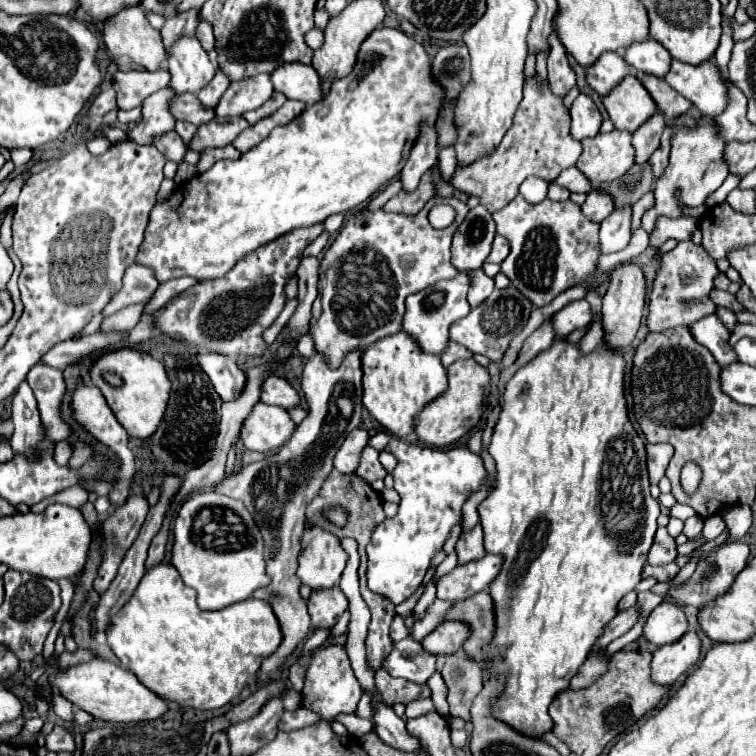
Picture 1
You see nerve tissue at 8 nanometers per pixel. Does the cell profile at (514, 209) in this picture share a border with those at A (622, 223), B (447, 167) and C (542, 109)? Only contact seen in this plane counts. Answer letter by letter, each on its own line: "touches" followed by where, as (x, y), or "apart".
A: touches (598, 239)
B: apart
C: touches (504, 205)

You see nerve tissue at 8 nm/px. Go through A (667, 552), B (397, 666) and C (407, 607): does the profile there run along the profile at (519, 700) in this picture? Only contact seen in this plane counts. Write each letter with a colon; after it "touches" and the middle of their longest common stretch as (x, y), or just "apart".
A: touches (651, 545)
B: apart
C: apart

